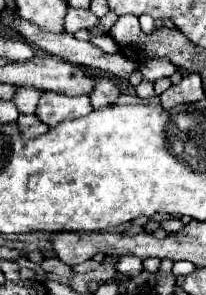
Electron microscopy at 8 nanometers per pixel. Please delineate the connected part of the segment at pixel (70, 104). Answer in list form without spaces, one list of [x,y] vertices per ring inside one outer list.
[[[44,92],[38,108],[36,108],[36,116],[48,124],[48,126],[56,126],[62,120],[74,120],[80,116],[86,116],[92,112],[92,104],[88,96],[60,96],[56,92]]]

